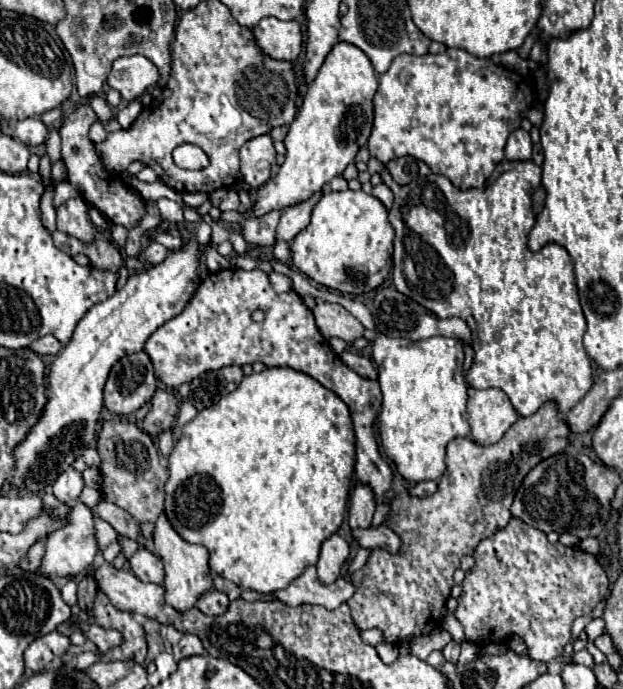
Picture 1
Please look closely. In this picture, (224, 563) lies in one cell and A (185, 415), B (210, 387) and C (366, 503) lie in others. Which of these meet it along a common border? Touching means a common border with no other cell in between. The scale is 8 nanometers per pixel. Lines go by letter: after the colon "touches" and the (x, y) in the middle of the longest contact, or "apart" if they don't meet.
A: touches (184, 425)
B: touches (222, 396)
C: touches (350, 496)

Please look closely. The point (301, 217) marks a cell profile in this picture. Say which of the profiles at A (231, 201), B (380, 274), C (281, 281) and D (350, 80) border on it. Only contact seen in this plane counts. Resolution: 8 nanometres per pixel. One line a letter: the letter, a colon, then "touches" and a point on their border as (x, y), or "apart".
A: apart
B: touches (309, 220)
C: apart
D: touches (302, 201)

